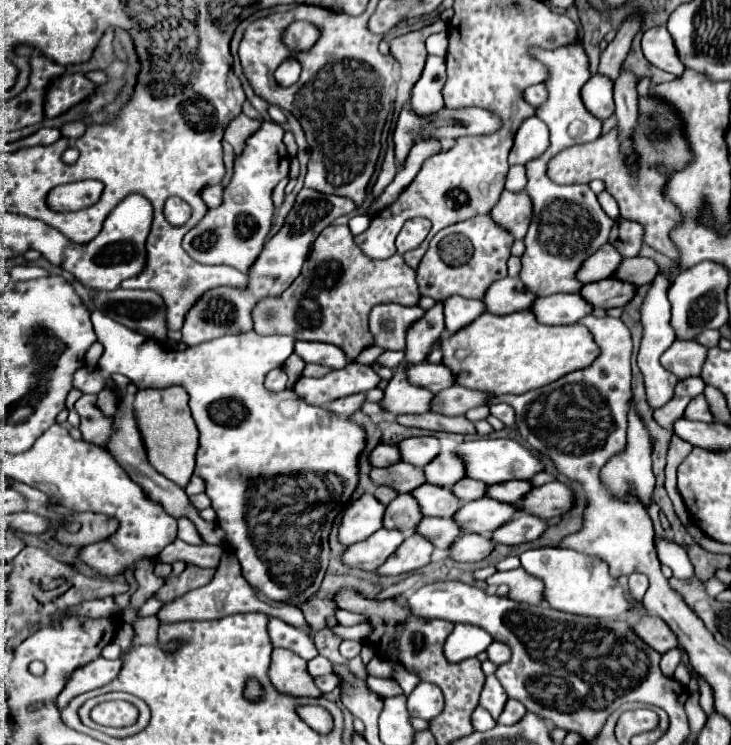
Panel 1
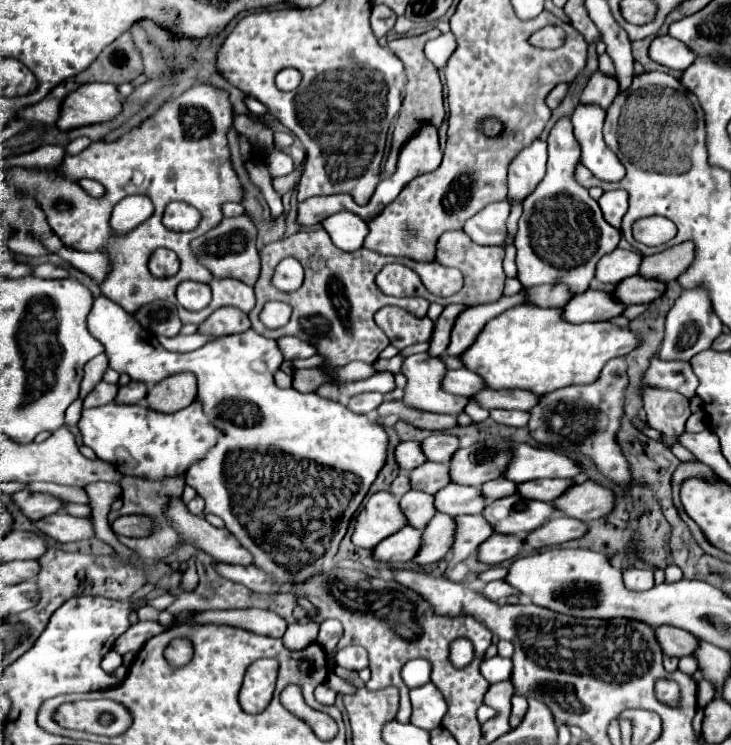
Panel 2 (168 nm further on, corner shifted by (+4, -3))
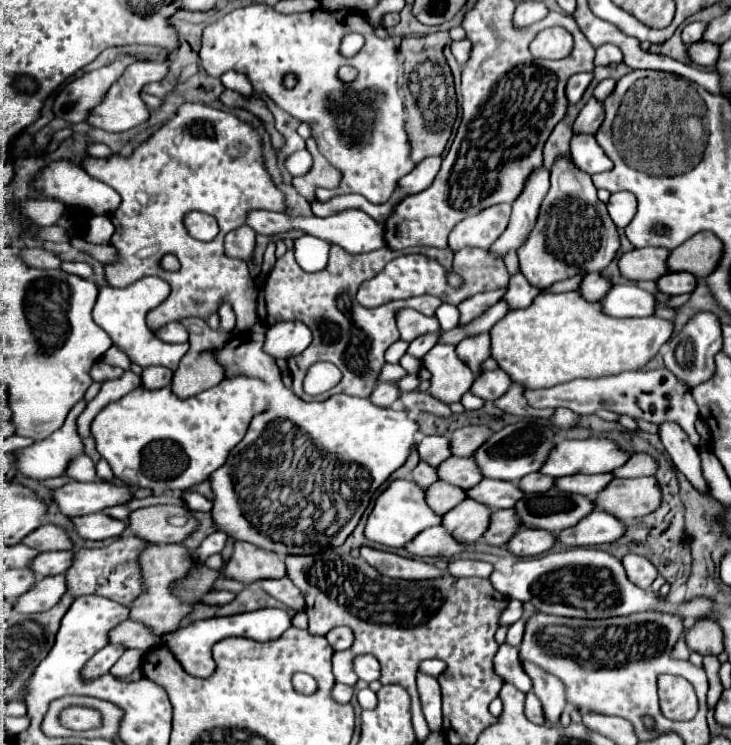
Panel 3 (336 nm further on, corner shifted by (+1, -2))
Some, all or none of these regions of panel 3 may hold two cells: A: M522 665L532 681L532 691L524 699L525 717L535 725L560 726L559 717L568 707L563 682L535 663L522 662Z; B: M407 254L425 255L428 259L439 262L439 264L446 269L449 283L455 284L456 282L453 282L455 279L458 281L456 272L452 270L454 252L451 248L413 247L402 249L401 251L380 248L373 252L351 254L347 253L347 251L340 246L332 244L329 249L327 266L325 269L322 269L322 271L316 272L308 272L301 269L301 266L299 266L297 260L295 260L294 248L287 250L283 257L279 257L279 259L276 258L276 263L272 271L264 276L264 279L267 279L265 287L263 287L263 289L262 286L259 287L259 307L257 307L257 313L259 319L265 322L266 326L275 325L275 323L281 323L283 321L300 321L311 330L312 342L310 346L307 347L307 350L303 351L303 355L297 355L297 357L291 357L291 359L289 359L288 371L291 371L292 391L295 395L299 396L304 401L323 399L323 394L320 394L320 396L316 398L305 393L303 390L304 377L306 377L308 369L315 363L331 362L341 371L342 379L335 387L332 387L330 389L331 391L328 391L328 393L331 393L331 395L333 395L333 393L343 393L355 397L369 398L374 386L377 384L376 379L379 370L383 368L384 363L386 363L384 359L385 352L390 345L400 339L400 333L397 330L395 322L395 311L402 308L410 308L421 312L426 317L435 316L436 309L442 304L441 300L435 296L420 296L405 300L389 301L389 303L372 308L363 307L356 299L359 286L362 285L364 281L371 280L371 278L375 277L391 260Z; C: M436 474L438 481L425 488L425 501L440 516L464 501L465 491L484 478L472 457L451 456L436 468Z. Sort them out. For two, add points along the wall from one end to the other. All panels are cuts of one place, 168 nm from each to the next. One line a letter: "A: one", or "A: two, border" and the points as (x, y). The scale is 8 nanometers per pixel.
A: two, border (532, 690), (541, 706), (544, 723)
B: one
C: two, border (438, 480), (454, 484), (465, 490)

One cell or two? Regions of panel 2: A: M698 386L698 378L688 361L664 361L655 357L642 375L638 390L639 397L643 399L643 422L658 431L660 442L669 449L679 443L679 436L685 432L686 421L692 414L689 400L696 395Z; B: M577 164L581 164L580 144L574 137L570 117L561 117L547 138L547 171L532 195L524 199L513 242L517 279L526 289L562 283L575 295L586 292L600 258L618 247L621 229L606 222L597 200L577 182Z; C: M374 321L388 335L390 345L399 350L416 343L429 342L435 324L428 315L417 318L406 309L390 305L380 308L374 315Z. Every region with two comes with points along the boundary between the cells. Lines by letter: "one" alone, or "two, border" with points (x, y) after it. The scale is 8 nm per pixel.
A: two, border (642, 397), (642, 392), (648, 386), (653, 386), (677, 391), (688, 401)
B: one
C: one

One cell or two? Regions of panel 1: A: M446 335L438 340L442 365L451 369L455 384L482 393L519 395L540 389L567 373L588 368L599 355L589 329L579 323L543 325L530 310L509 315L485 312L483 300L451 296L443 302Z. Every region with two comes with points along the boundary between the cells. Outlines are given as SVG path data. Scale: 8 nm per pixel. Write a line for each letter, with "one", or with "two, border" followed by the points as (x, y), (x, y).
A: two, border (484, 312), (470, 323), (448, 334)

